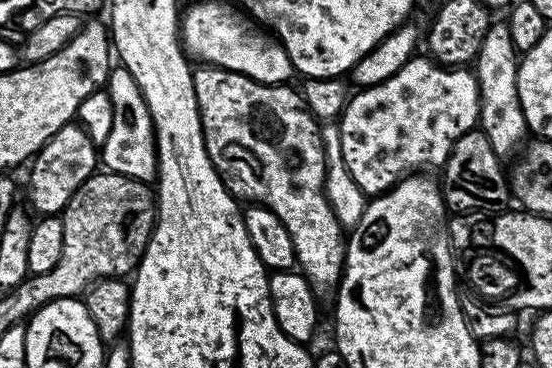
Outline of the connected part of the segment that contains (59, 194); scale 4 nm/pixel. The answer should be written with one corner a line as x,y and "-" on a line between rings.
72,123
61,127
46,141
30,162
31,178
27,181
30,208
39,215
59,215
97,169
97,147
89,139
82,125

